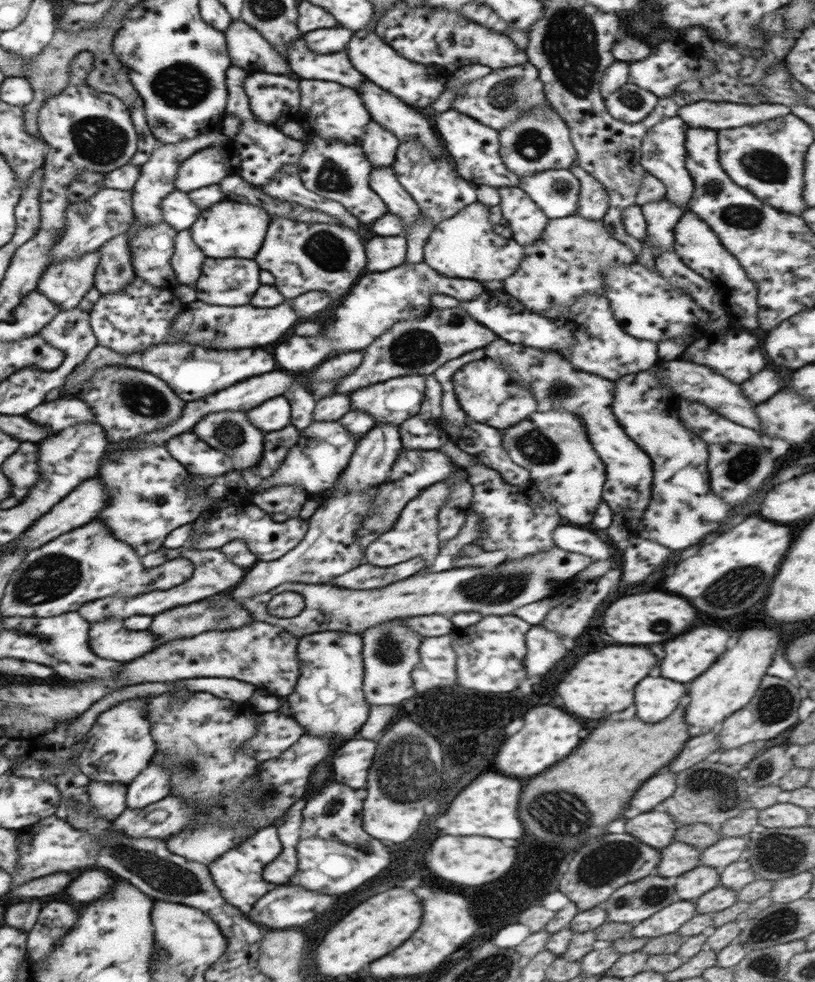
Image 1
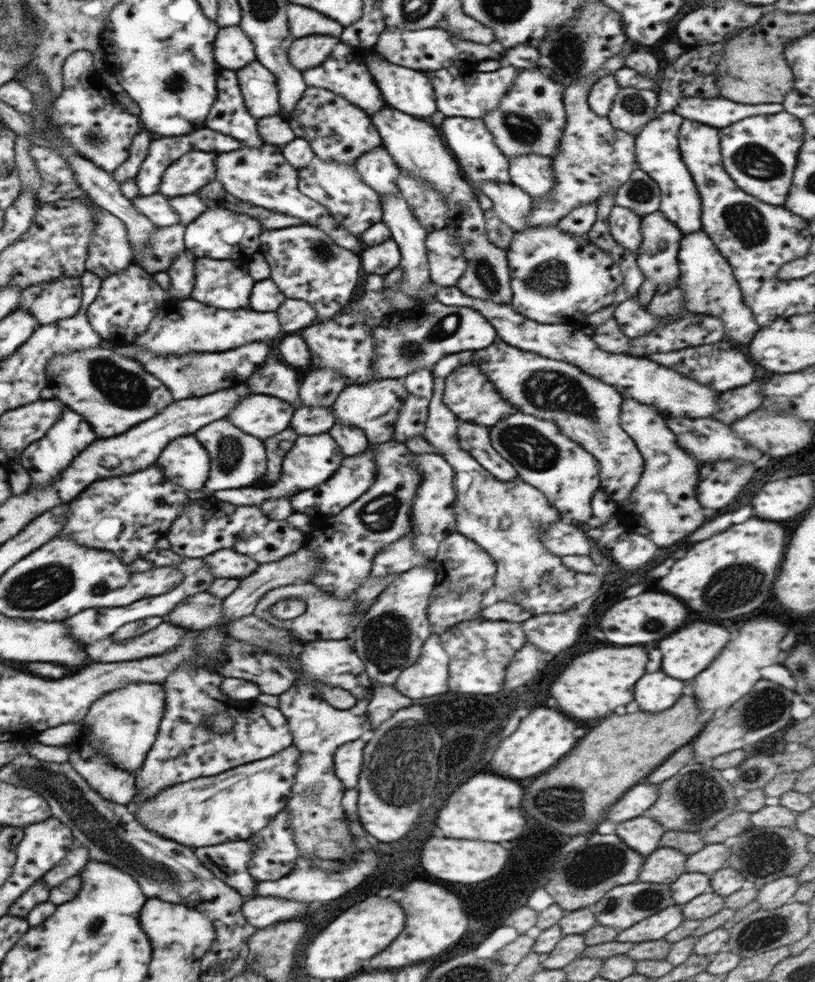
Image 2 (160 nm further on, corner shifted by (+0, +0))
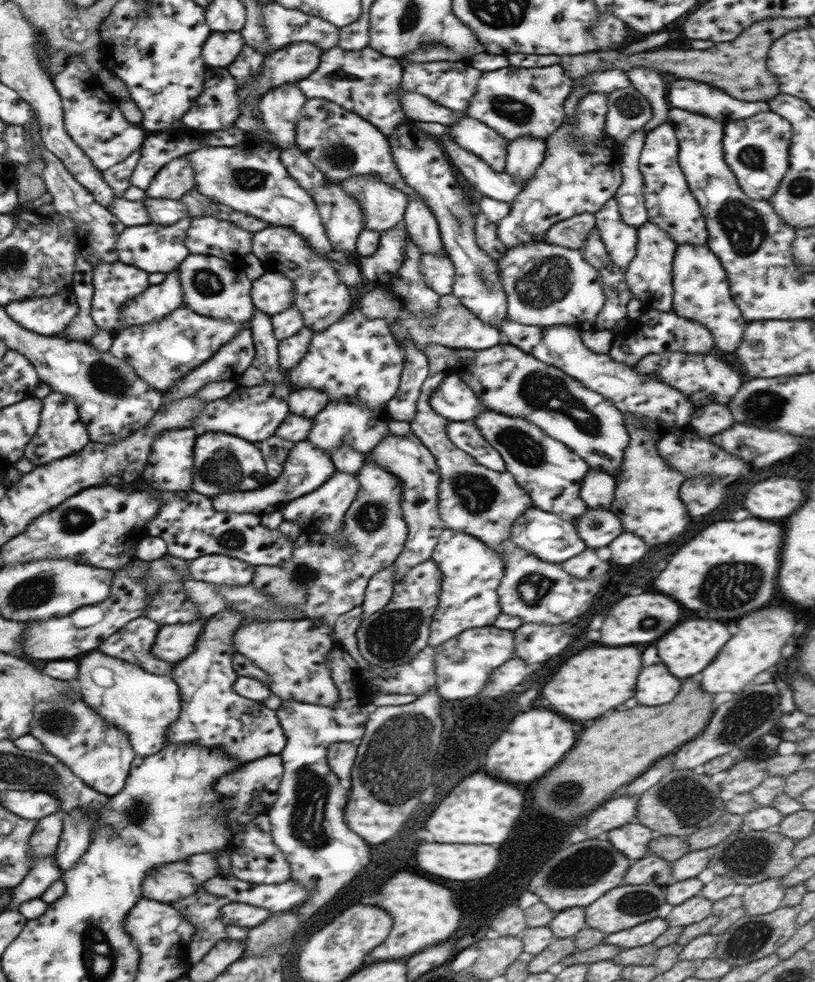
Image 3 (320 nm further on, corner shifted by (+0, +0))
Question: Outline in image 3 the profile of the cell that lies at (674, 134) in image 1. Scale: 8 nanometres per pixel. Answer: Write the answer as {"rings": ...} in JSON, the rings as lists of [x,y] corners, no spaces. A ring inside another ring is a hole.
{"rings":[[[669,119],[645,134],[639,158],[642,173],[644,204],[649,222],[659,226],[674,241],[680,244],[706,245],[709,234],[699,202],[694,198],[686,177],[679,167],[679,142]]]}

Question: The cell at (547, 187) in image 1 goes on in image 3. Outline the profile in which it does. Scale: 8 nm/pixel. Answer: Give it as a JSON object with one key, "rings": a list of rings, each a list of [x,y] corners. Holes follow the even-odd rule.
{"rings":[[[523,136],[507,143],[507,164],[505,172],[512,177],[528,182],[542,164],[547,151],[543,138]]]}

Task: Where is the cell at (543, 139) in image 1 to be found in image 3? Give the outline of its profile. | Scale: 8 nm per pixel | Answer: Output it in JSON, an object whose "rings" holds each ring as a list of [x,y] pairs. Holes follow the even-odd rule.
{"rings":[[[561,64],[542,68],[510,65],[480,75],[465,116],[487,124],[508,142],[523,136],[546,140],[563,124],[567,115],[564,103],[572,90],[573,79],[566,74]]]}

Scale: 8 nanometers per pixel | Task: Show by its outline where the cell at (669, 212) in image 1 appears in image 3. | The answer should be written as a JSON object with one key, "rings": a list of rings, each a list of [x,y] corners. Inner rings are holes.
{"rings":[[[646,222],[637,228],[636,256],[625,270],[625,281],[634,298],[642,302],[645,313],[656,309],[671,312],[673,301],[673,260],[679,247],[659,226]]]}

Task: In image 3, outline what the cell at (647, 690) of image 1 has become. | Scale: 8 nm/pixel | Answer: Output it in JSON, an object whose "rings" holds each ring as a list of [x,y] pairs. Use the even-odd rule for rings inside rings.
{"rings":[[[664,664],[644,666],[638,676],[636,700],[644,706],[658,706],[670,702],[680,690],[680,680],[674,678]]]}

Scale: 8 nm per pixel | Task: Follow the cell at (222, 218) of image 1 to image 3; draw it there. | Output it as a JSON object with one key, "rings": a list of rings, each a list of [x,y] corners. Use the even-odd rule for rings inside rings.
{"rings":[[[206,215],[191,219],[185,243],[192,254],[239,263],[252,250],[251,238],[250,232],[234,223]]]}

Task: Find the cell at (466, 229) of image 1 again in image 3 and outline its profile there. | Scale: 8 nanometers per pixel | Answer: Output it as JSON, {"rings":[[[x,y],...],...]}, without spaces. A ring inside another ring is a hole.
{"rings":[[[423,254],[419,258],[419,273],[424,277],[426,286],[434,289],[440,296],[450,295],[455,281],[455,266],[445,254]]]}

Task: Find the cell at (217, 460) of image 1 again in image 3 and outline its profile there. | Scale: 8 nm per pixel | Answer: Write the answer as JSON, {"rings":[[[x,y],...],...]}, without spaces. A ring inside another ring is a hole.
{"rings":[[[192,428],[186,430],[168,430],[160,432],[157,439],[151,446],[148,462],[140,479],[145,480],[152,489],[156,491],[168,492],[190,492],[192,491],[192,467],[193,467],[193,450],[196,432]]]}

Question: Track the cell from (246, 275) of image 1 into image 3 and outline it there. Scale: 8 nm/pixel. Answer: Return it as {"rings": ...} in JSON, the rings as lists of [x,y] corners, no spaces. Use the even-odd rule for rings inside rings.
{"rings":[[[189,252],[176,269],[183,290],[183,304],[190,310],[222,321],[247,322],[251,320],[255,309],[251,301],[252,280],[246,276],[242,264]]]}

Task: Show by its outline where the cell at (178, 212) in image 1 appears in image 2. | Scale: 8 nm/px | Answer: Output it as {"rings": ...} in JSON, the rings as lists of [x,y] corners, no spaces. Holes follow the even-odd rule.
{"rings":[[[156,193],[145,197],[139,196],[131,201],[136,210],[149,218],[157,227],[165,227],[180,223],[178,213],[174,212],[167,198],[168,196]]]}

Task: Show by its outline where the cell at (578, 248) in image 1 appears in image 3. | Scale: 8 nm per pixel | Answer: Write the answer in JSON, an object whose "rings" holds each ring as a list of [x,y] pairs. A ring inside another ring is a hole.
{"rings":[[[545,241],[527,242],[526,244],[519,244],[514,248],[507,249],[498,263],[499,277],[501,278],[501,283],[507,298],[507,318],[528,326],[572,325],[581,331],[593,329],[594,323],[597,320],[597,314],[604,306],[605,296],[602,292],[602,283],[598,271],[588,261],[583,259],[581,249],[564,248],[563,246],[556,246],[555,244],[548,244]]]}

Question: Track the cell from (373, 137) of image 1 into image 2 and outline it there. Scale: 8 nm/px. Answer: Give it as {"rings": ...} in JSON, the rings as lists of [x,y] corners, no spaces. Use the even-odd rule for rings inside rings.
{"rings":[[[383,145],[369,150],[355,162],[356,170],[364,184],[373,188],[379,196],[401,194],[397,185],[400,170]]]}

